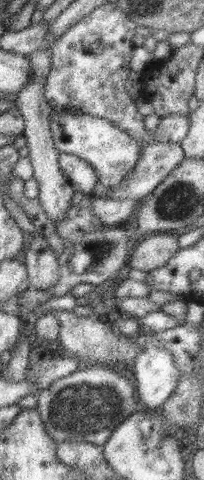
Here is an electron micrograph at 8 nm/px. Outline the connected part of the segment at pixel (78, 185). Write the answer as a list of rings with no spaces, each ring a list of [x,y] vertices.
[[[59,153],[58,165],[75,191],[91,193],[98,178],[89,163],[71,154]]]

